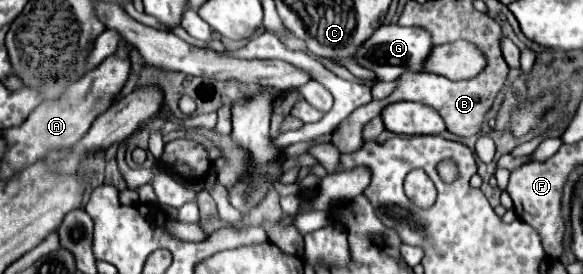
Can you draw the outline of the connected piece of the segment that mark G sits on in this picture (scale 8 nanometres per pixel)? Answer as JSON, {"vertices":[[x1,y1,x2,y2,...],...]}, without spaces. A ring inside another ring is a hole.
{"vertices":[[384,24,374,32,374,36,370,40,364,42,364,46,358,52,358,62,364,68,372,68,372,58,374,58,372,70,376,74,376,80,390,82,390,80,396,80,398,76,402,76,404,72,424,72,424,64,432,52,432,48,434,48,434,44,432,44,428,30,416,28,416,26,404,28,398,24]]}

